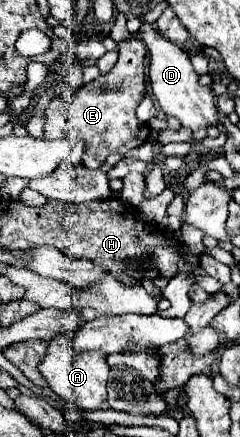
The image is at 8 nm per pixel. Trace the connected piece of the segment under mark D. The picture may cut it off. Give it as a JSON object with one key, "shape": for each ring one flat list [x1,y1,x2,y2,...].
{"shape":[[143,24,139,28,139,36,149,52,149,84,163,112,169,116,175,116,183,128,199,130,199,128,215,126,219,122,215,94,211,92,209,86,199,84,199,74,193,70,189,52,165,40,159,32,153,30,151,24]]}

